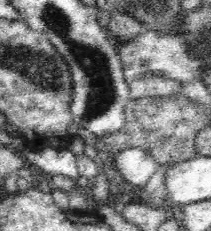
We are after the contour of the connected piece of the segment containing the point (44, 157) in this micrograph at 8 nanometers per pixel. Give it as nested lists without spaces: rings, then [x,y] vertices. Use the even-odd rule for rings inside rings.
[[[28,147],[23,150],[29,165],[38,166],[43,172],[52,176],[61,175],[71,179],[77,179],[77,158],[64,149],[43,147],[41,150],[31,150]]]

